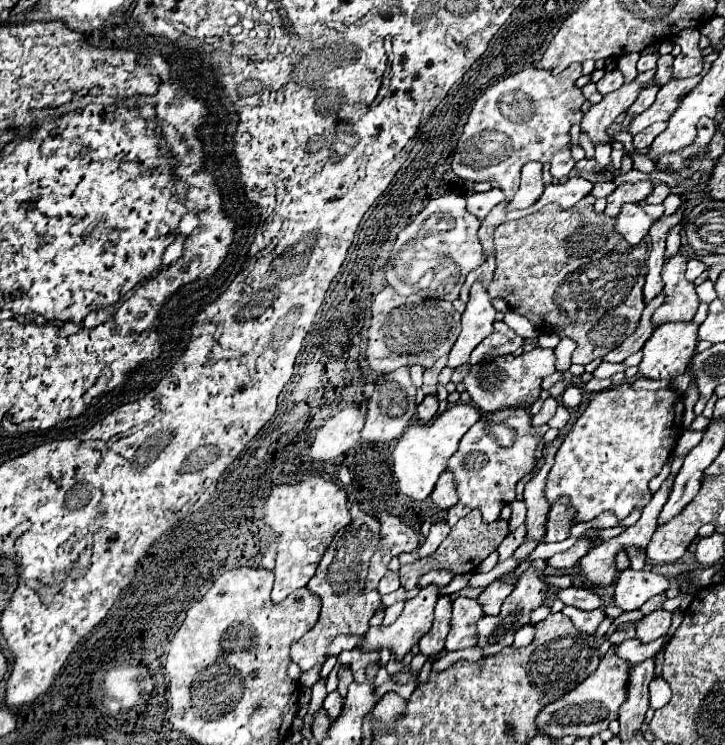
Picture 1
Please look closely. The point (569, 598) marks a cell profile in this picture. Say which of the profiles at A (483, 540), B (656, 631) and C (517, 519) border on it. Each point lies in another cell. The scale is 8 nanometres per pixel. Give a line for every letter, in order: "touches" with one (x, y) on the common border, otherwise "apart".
A: apart
B: apart
C: apart

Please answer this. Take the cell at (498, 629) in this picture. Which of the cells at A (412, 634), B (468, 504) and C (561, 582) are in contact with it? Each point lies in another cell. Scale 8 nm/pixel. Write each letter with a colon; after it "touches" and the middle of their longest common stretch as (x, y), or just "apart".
A: apart
B: apart
C: touches (543, 579)

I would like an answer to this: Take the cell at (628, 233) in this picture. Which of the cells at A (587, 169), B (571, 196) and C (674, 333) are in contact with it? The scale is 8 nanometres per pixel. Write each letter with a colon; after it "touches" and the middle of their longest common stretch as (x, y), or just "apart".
A: apart
B: apart
C: apart

